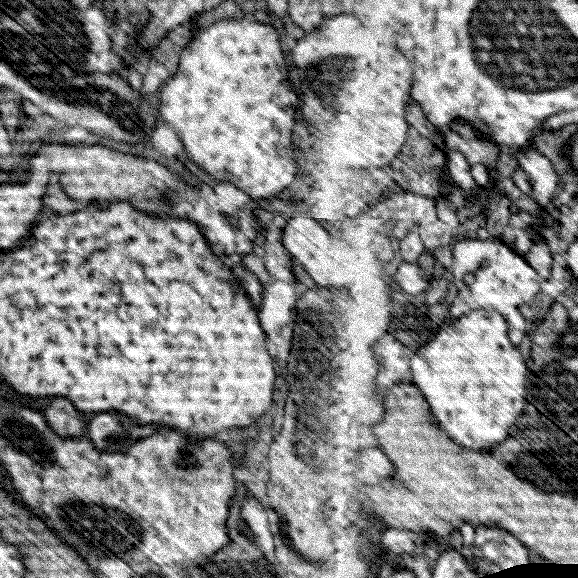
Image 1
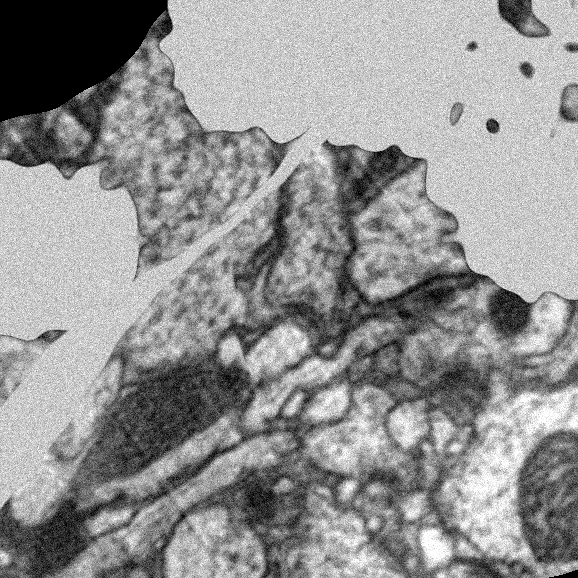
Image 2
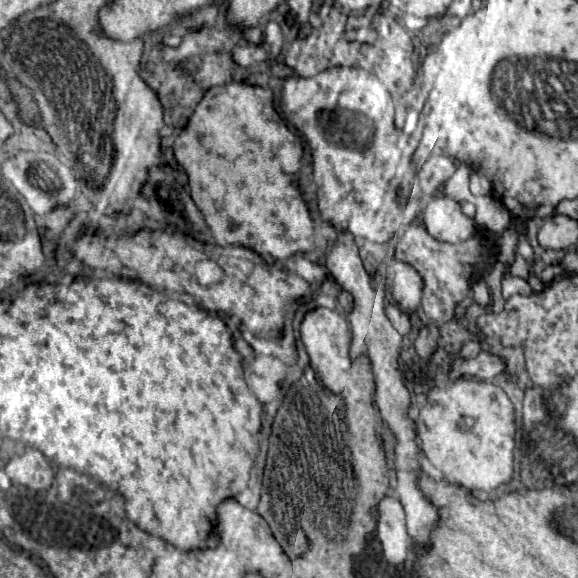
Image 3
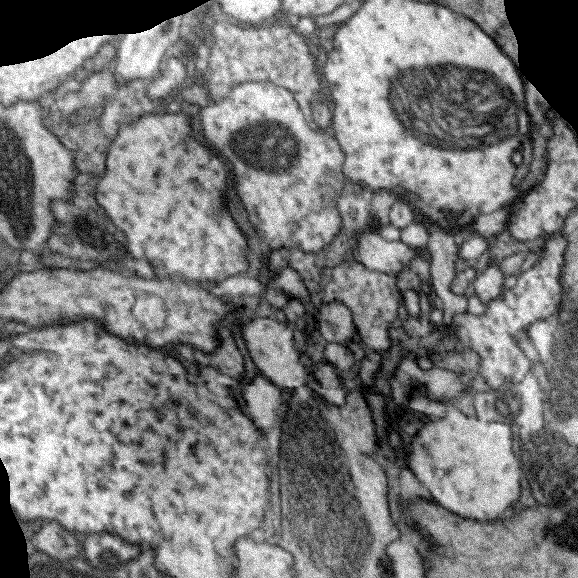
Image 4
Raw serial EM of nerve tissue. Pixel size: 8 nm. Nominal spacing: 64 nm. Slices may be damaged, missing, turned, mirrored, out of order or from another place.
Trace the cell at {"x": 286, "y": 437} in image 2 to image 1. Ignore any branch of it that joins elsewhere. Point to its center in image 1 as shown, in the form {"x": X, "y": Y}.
{"x": 437, "y": 290}

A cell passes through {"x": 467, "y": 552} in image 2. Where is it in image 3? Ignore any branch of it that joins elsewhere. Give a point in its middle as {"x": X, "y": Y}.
{"x": 575, "y": 208}

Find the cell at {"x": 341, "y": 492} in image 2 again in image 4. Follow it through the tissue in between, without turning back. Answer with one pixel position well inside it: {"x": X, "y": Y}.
{"x": 411, "y": 301}

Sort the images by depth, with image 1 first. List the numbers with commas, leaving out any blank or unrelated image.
1, 4, 3, 2

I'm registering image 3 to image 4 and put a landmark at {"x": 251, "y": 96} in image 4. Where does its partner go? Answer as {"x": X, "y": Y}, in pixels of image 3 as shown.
{"x": 343, "y": 80}

